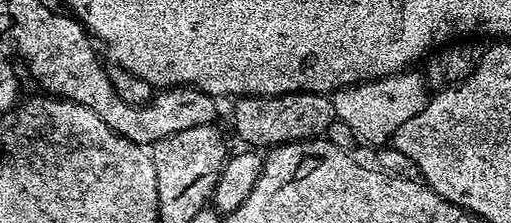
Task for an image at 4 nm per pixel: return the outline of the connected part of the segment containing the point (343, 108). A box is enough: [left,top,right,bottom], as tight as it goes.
[332,69,428,145]

